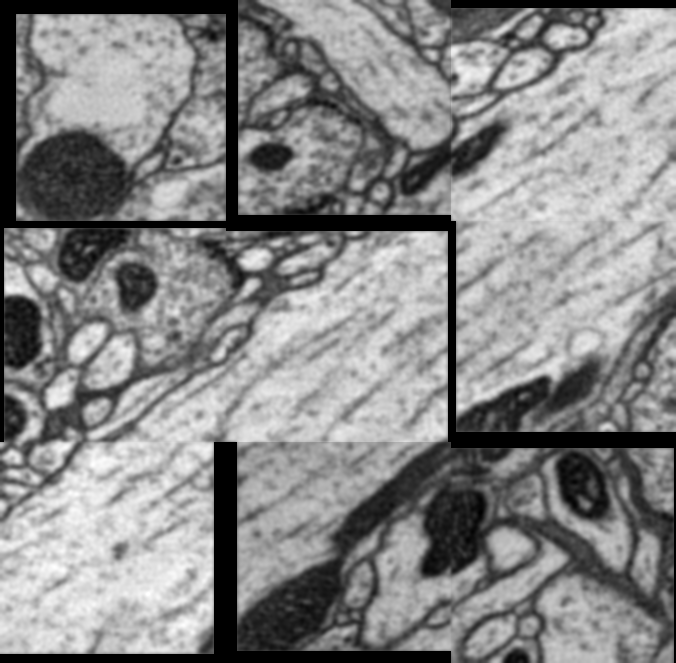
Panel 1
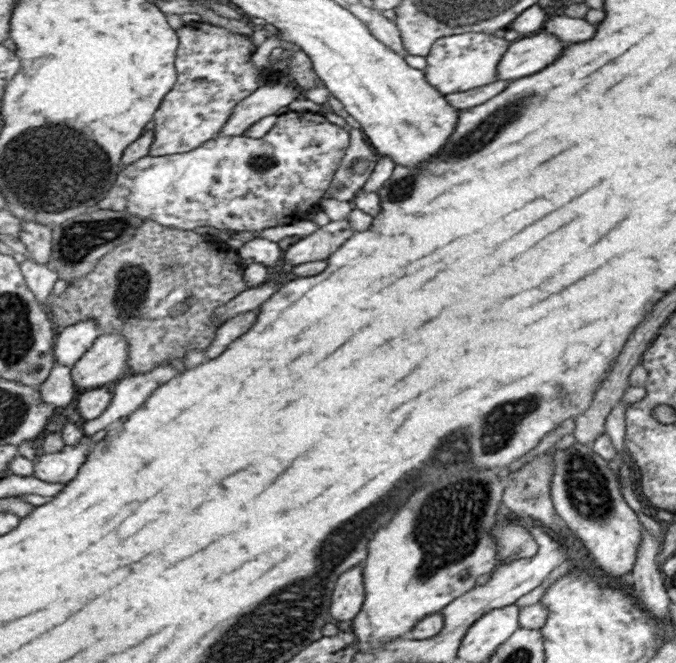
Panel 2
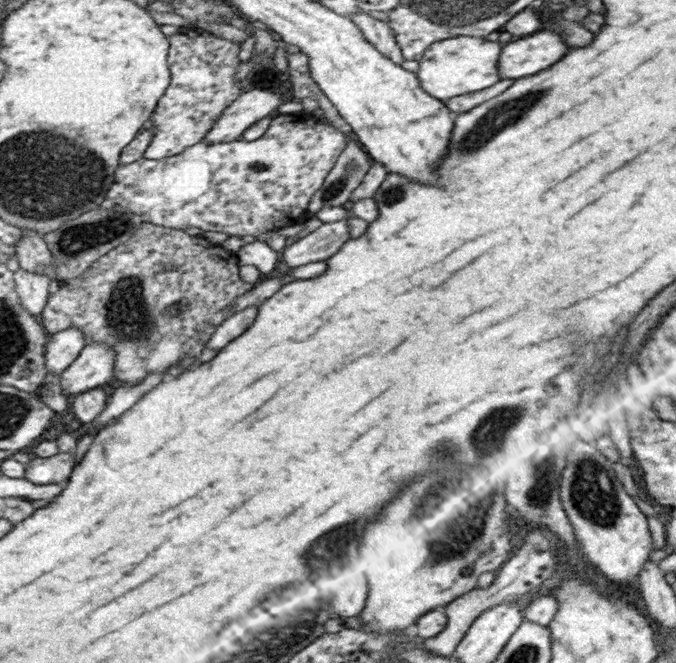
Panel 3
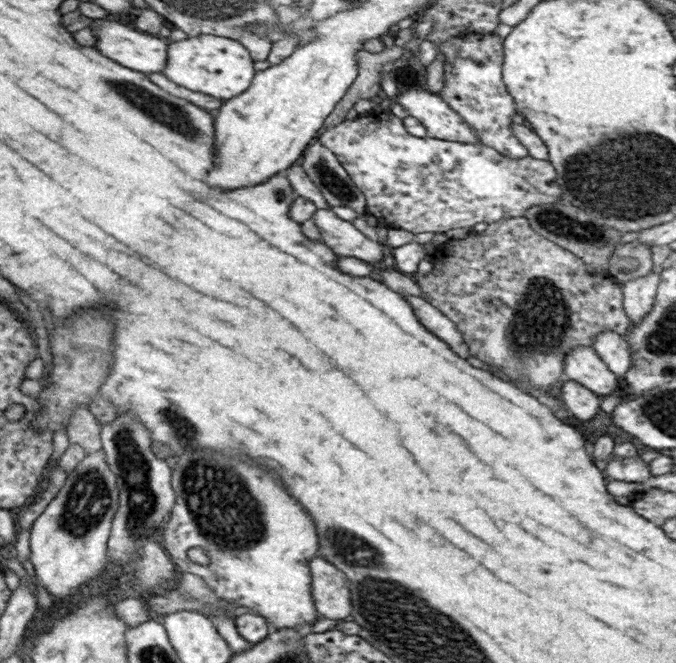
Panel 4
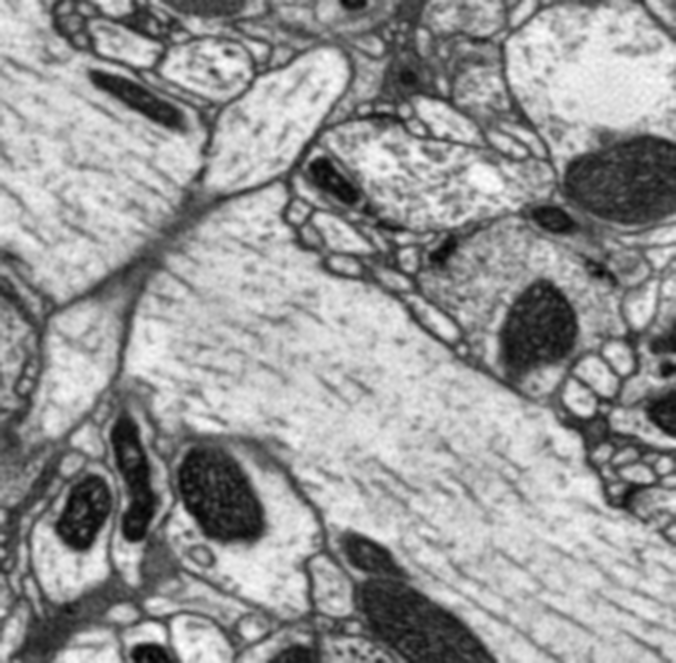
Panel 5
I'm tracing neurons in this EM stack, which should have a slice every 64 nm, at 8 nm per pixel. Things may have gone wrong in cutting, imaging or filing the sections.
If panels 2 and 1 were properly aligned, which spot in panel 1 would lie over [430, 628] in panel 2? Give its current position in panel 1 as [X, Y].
[441, 616]

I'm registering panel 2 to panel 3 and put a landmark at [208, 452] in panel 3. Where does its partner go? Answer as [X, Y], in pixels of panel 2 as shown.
[213, 449]

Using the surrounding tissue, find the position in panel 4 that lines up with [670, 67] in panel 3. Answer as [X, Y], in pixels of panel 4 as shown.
[0, 64]

